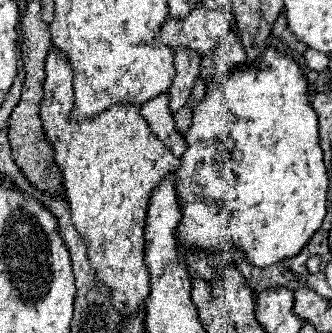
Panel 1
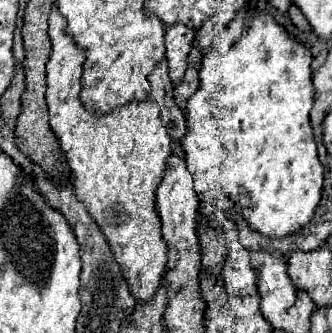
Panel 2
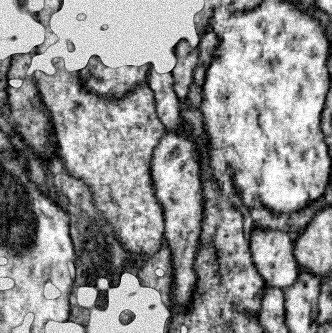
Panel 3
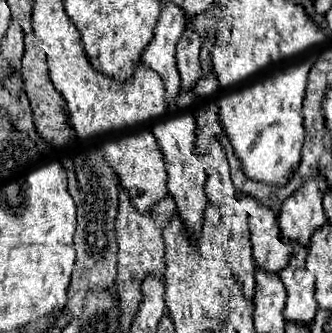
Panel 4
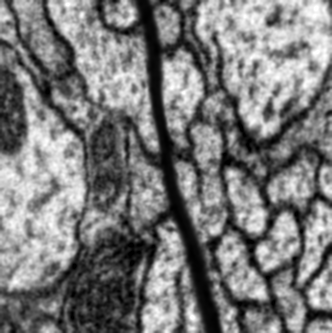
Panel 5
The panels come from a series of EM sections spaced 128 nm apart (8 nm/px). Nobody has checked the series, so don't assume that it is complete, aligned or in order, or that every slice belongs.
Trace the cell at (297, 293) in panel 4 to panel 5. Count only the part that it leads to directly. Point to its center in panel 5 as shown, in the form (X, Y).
(282, 247)

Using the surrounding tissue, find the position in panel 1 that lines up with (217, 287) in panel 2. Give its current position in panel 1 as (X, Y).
(211, 277)

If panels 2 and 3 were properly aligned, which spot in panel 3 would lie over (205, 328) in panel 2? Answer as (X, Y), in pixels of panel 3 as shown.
(197, 330)

